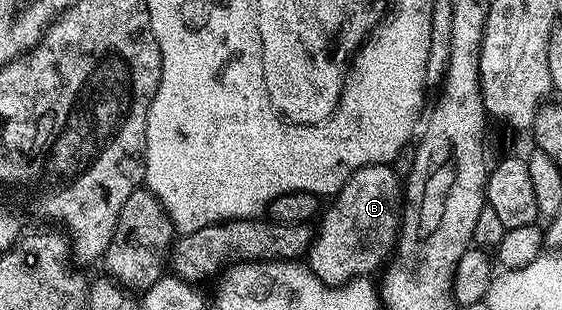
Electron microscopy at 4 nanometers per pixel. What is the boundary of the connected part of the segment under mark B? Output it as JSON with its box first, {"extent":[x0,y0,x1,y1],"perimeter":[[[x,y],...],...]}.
{"extent":[308,165,404,286],"perimeter":[[[393,165],[365,166],[338,189],[333,195],[330,207],[325,207],[321,215],[322,230],[317,231],[314,245],[308,255],[309,273],[315,274],[324,284],[344,286],[359,276],[370,276],[370,273],[381,267],[393,255],[398,244],[398,231],[402,225],[402,208],[404,205],[404,182],[394,171]]]}

